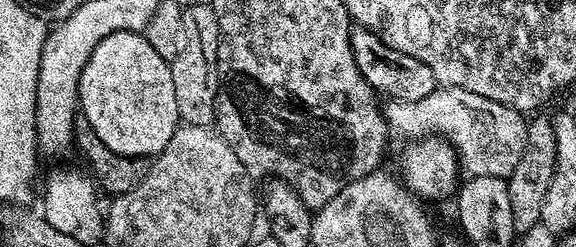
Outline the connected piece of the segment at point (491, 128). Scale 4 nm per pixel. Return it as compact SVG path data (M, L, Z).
M437 87L433 93L426 95L426 99L417 101L389 100L383 106L383 115L388 123L389 130L400 137L407 139L431 138L435 135L448 142L456 153L459 168L465 174L474 177L502 177L507 178L518 167L518 159L522 159L522 151L526 147L528 138L528 121L525 114L516 109L506 107L494 99L486 99L486 95L474 95L474 91L465 89L449 89Z

